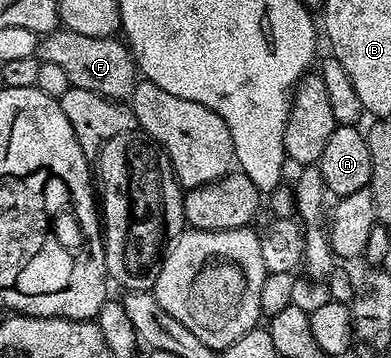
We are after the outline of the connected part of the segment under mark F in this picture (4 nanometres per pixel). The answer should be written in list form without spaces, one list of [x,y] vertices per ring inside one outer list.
[[[57,30],[43,37],[38,56],[41,61],[54,63],[63,69],[71,87],[90,90],[107,100],[127,101],[138,83],[136,62],[127,43],[120,38],[86,38],[86,34]]]

